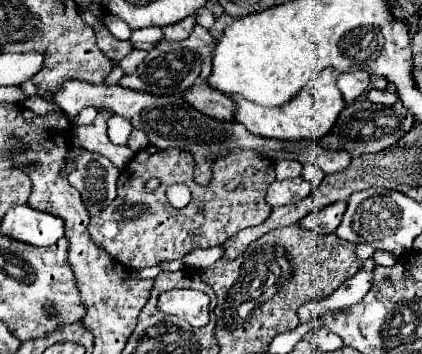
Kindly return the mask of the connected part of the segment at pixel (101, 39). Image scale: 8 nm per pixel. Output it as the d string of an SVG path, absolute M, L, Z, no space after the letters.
M100 19L100 29L96 31L96 39L98 39L98 47L102 47L102 51L104 51L110 59L114 59L116 63L118 63L122 57L126 57L130 51L134 51L134 45L132 45L130 41L120 41L120 39L112 37L112 35L108 33L108 29L104 27L102 19Z

